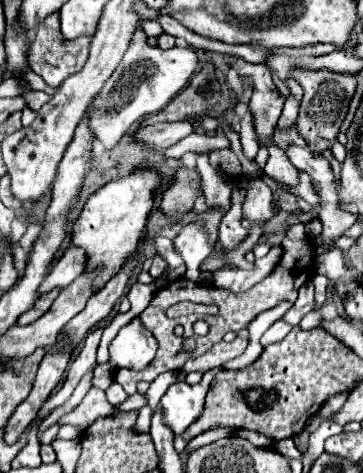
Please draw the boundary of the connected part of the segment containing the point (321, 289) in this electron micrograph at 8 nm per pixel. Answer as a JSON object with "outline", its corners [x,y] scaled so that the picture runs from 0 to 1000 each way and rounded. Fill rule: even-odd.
{"outline":[[[876,584],[876,588],[865,588],[865,600],[871,600],[871,643],[882,651],[893,643],[893,634],[898,634],[898,600],[904,600],[904,588]]]}

